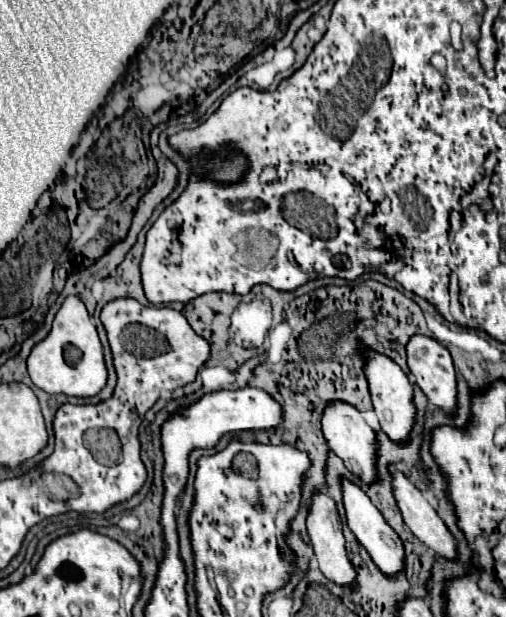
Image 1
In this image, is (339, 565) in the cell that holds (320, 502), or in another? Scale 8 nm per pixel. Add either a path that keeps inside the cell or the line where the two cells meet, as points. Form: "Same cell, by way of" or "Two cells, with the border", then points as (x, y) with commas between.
Same cell, by way of (326, 534)

